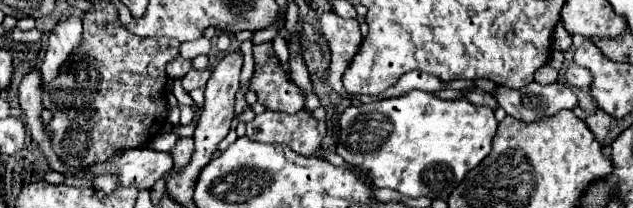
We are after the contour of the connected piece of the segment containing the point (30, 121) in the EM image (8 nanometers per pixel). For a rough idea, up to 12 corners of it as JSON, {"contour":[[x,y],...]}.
{"contour":[[32,68],[20,84],[20,108],[32,138],[56,172],[70,170],[54,156],[40,112],[40,74]]}

